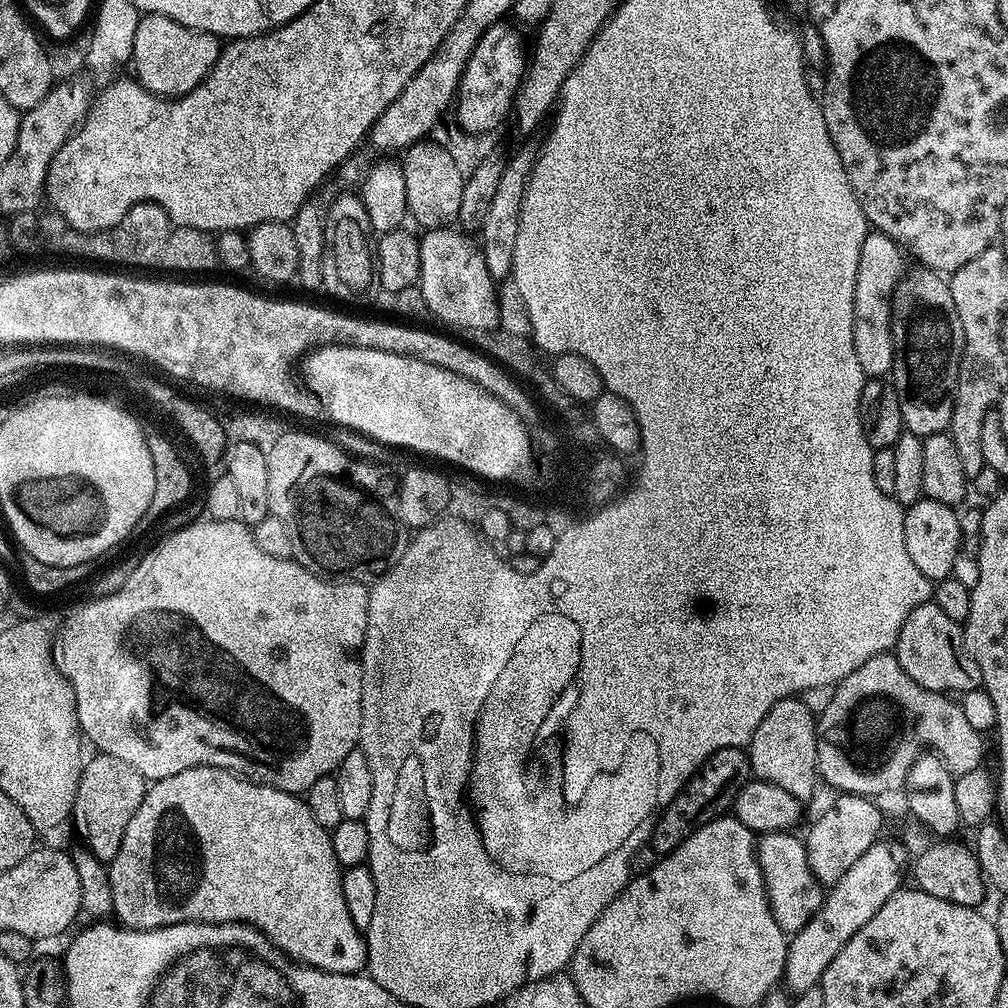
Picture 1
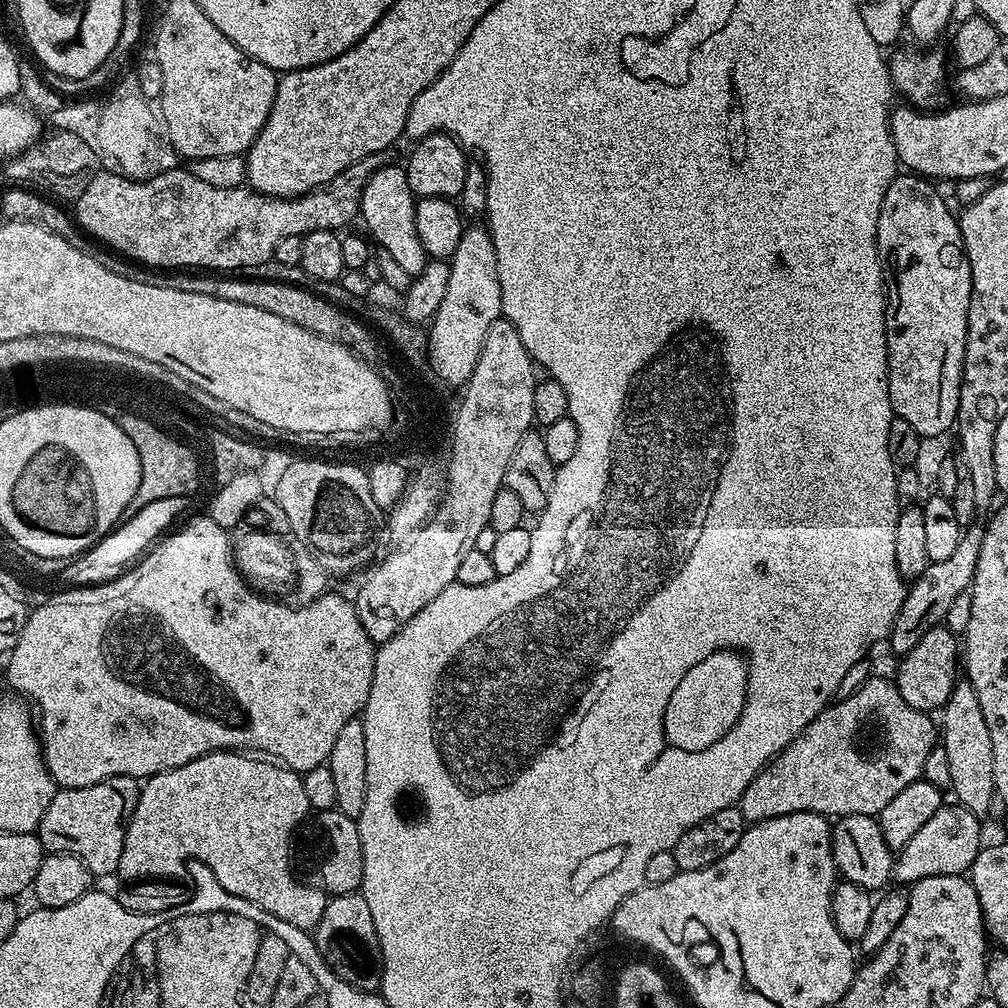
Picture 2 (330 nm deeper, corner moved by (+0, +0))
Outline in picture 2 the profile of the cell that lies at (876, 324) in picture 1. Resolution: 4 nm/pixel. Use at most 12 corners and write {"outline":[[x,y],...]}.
{"outline":[[898,174],[876,249],[888,393],[953,431],[972,271],[935,183]]}

